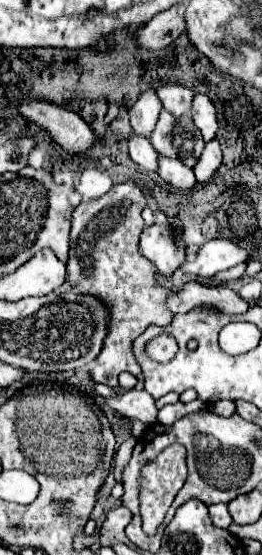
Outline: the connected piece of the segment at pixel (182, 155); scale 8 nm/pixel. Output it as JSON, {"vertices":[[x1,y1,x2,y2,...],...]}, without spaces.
{"vertices":[[162,108,162,112,160,112,160,118,158,118,158,124,156,124,154,132,150,134,150,142,152,142,152,146,156,148,158,154,170,156,170,158,180,158,180,160,182,160,186,166,190,166,190,168,192,168,194,162,200,158,200,152,202,152,202,148,204,148,202,134,198,132,198,128,196,128,196,132,194,132,194,122,192,122,192,118,190,118,190,116,180,116,180,118,170,116,170,112,166,112,164,108]]}

